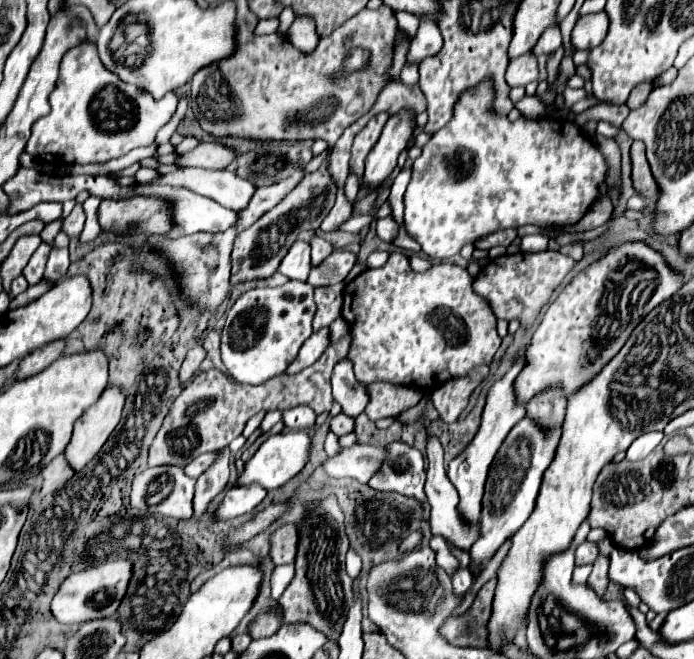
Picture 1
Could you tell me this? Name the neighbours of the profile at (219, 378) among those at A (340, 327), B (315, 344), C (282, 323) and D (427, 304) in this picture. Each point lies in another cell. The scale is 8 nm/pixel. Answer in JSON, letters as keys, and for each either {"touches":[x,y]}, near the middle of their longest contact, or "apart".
{"A":{"touches":[341,338]},"B":{"touches":[310,365]},"C":{"touches":[260,383]},"D":{"touches":[350,343]}}

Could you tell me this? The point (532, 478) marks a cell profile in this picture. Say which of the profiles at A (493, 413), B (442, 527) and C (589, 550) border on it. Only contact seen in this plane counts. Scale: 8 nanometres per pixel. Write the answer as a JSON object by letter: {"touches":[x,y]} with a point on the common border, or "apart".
{"A":{"touches":[491,464]},"B":{"touches":[475,538]},"C":"apart"}

